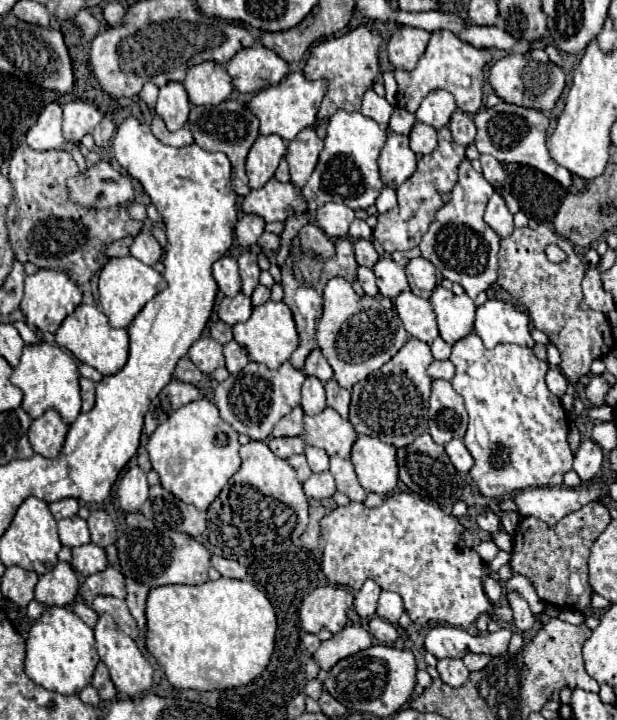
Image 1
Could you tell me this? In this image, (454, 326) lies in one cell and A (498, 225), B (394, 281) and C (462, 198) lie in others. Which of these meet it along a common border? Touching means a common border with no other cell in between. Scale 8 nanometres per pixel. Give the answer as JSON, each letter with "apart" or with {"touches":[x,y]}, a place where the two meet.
{"A":"apart","B":"apart","C":{"touches":[469,295]}}

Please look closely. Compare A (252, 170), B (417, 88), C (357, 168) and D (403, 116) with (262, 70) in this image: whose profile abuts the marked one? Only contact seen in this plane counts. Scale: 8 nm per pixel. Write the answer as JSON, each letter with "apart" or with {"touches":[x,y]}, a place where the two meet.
{"A":"apart","B":"apart","C":"apart","D":"apart"}

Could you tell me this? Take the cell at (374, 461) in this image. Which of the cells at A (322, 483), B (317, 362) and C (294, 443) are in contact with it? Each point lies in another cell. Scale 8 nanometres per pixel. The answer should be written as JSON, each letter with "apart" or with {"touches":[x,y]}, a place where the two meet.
{"A":"apart","B":"apart","C":"apart"}

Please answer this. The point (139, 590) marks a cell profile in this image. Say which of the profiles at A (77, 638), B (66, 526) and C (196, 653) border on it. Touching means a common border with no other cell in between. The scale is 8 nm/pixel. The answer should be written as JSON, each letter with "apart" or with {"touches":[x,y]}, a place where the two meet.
{"A":"apart","B":"apart","C":{"touches":[144,611]}}

